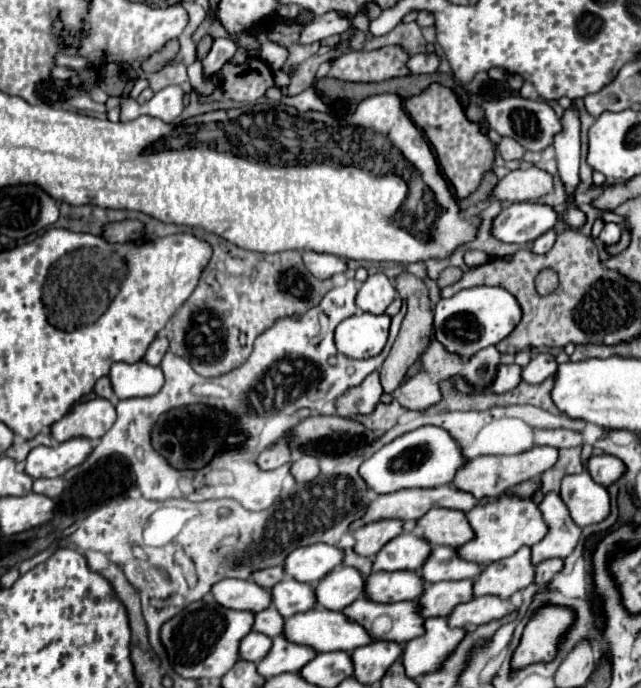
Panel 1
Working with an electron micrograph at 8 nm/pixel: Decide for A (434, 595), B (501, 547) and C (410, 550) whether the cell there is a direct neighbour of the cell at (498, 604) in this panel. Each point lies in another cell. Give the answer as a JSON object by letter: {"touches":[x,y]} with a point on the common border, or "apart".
{"A":{"touches":[457,604]},"B":"apart","C":"apart"}

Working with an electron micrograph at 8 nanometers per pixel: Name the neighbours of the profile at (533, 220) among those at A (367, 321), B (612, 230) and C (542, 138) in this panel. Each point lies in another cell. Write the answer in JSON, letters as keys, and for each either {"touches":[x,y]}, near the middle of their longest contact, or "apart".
{"A":"apart","B":"apart","C":"apart"}

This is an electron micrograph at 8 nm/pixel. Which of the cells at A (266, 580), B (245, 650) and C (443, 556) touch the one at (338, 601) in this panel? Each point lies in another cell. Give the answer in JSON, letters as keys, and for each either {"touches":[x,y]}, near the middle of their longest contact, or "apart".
{"A":"apart","B":"apart","C":"apart"}

